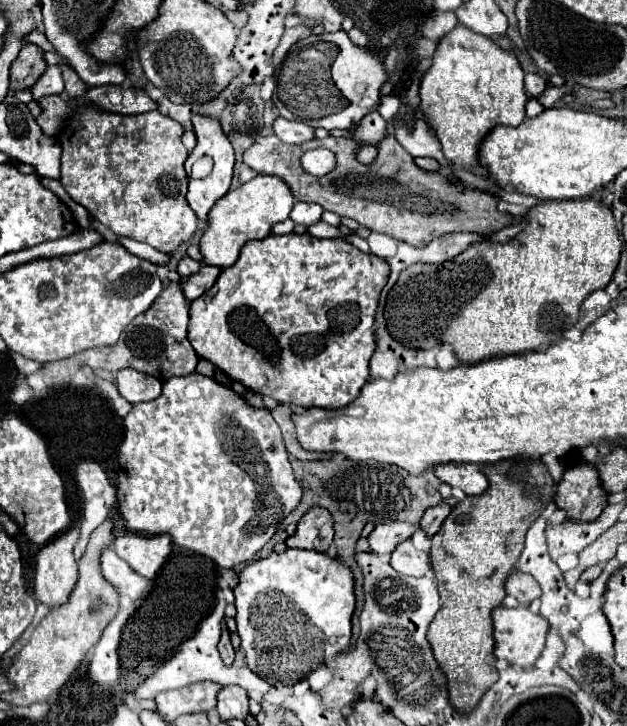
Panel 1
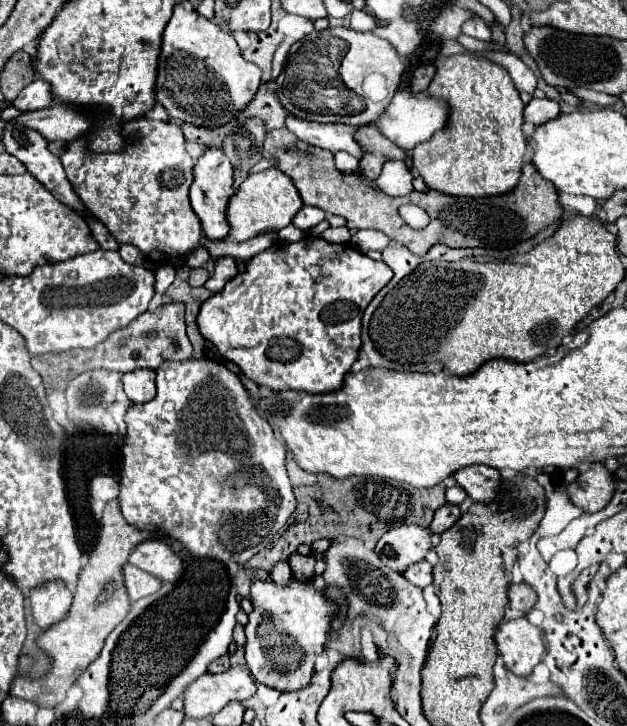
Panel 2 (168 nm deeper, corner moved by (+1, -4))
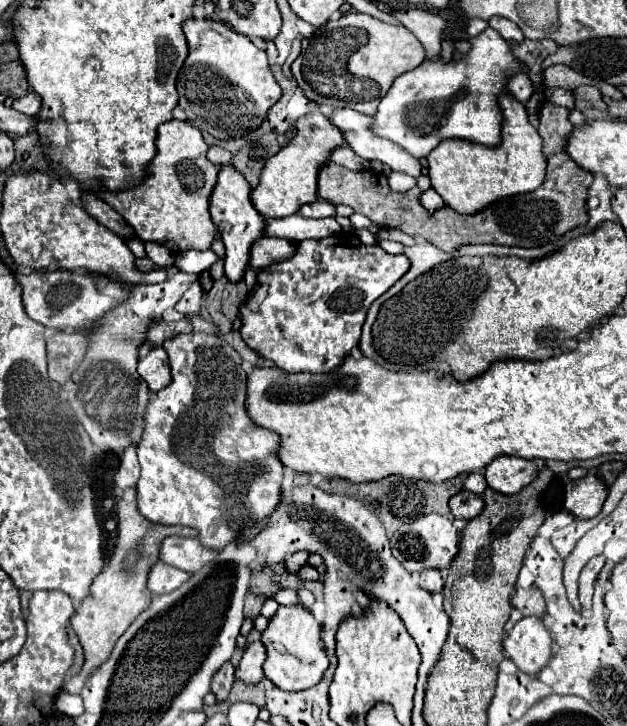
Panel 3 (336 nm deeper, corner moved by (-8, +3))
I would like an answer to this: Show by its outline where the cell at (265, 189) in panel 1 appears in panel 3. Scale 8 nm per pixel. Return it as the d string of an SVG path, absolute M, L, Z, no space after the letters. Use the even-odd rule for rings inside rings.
M309 102L311 112L301 116L295 124L293 140L281 148L273 158L267 160L259 186L251 192L255 208L269 218L283 218L295 214L303 204L317 200L317 176L319 168L329 164L331 152L339 146L347 146L347 140L339 128L333 126L329 116L325 116L315 102Z

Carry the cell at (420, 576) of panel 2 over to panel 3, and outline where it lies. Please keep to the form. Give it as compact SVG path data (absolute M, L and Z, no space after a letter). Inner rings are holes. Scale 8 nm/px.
M425 570L421 574L421 582L419 586L427 592L441 592L443 590L443 578L441 578L441 572L439 570Z

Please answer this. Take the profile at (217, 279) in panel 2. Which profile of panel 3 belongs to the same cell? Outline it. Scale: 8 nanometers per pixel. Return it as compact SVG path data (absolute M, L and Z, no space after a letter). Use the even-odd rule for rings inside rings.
M261 238L251 250L251 268L265 268L287 260L297 250L297 244L283 238Z

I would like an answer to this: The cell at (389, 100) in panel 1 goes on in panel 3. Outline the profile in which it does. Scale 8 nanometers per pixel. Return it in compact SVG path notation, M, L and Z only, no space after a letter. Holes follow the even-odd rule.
M487 28L479 36L469 38L469 44L471 50L457 62L425 60L411 72L397 76L389 92L381 98L377 114L373 116L371 132L381 138L393 140L417 158L425 158L439 142L449 138L459 138L489 148L501 144L503 114L499 106L499 94L505 90L507 80L513 74L523 72L523 64L513 56L509 44L493 28ZM433 100L451 100L451 108L447 110L447 116L435 132L421 136L407 124L407 110L415 104L429 104Z

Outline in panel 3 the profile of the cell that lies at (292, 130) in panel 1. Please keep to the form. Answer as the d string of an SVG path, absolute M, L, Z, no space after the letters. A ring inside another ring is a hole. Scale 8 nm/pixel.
M339 108L333 112L331 122L345 132L345 138L357 156L365 160L379 160L391 170L401 170L413 178L421 176L421 164L417 158L405 152L405 148L369 132L371 116L351 108Z

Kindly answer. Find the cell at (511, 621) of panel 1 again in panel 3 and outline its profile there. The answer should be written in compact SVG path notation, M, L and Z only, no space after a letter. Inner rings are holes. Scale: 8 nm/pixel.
M521 618L503 640L507 658L525 674L541 672L551 658L551 634L543 626L541 618Z

